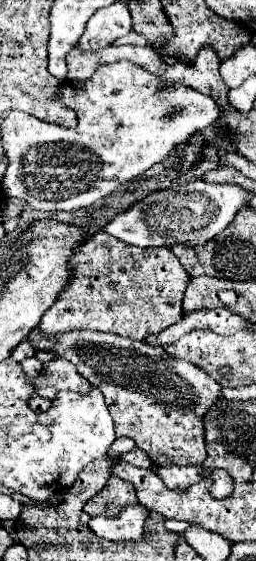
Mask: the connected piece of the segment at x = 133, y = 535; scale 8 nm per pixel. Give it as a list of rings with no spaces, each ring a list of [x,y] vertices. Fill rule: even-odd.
[[[142,503],[124,505],[118,517],[94,517],[88,526],[98,537],[120,537],[120,539],[142,539],[144,521],[148,519],[148,509]]]

